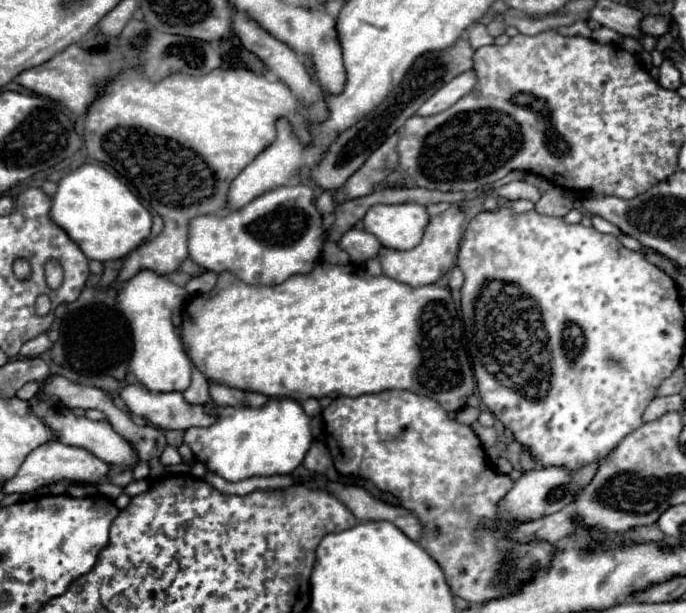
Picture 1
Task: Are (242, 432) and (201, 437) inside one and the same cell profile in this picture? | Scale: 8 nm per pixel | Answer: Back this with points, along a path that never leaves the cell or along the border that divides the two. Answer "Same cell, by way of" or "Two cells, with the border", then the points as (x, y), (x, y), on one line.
Same cell, by way of (222, 433)

